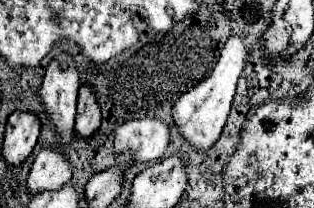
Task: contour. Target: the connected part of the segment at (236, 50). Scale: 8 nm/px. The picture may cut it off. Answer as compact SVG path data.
M231 36L229 42L225 44L225 48L221 52L221 58L219 58L215 70L211 72L211 76L205 82L201 82L199 86L185 92L175 102L175 106L171 110L173 124L179 128L179 134L183 136L183 140L189 142L195 150L207 152L219 140L221 130L225 128L225 122L227 122L227 116L229 116L229 110L231 110L231 102L233 102L233 96L235 96L235 86L237 86L237 80L243 72L247 56L249 56L249 50L247 50L243 38L241 36Z

